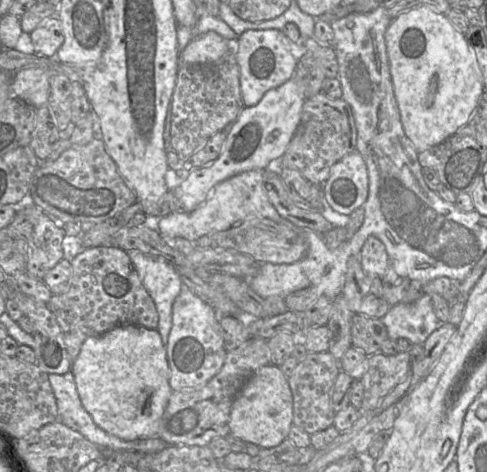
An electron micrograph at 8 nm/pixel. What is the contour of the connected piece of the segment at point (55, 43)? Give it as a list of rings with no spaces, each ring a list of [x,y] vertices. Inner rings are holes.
[[[58,16],[47,17],[30,33],[35,53],[47,58],[55,55],[64,41]]]

